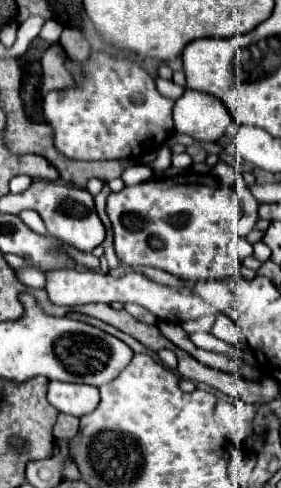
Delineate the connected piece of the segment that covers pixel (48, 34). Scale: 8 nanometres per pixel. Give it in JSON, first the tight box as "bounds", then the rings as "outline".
{"bounds":[39,19,63,43],"outline":[[[49,19],[49,21],[45,21],[45,25],[43,25],[39,37],[45,39],[47,43],[55,43],[55,41],[61,37],[61,29],[63,29],[63,25],[61,25],[59,21]]]}

